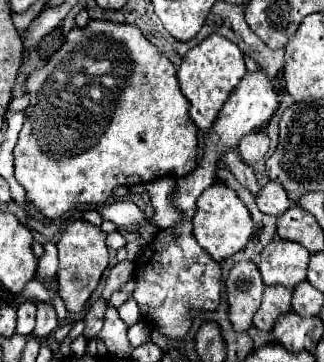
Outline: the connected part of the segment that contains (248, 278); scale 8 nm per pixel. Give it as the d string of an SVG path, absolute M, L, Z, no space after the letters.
M237 262L225 282L229 320L237 332L247 332L251 328L253 314L261 306L261 296L265 284L253 262Z

